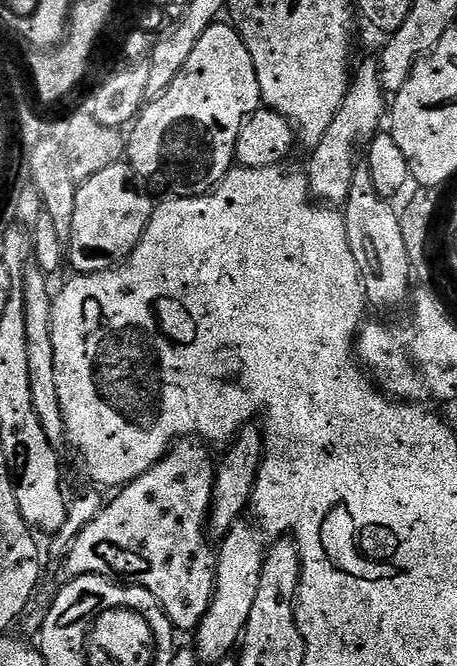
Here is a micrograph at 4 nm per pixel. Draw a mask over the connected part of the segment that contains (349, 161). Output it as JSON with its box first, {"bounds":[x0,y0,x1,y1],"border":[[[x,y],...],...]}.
{"bounds":[306,59,390,206],"border":[[[375,59],[368,60],[361,66],[360,70],[355,71],[354,77],[348,86],[348,93],[342,102],[342,106],[338,110],[338,114],[334,114],[334,122],[330,122],[329,129],[322,136],[322,142],[318,142],[318,146],[311,149],[308,160],[308,168],[306,167],[306,175],[308,178],[308,190],[319,203],[325,206],[342,206],[350,198],[350,181],[354,178],[354,170],[358,163],[356,151],[361,151],[362,146],[367,145],[368,141],[381,131],[383,122],[386,120],[386,113],[390,108],[390,100],[384,91],[382,82],[380,81],[380,65]]]}

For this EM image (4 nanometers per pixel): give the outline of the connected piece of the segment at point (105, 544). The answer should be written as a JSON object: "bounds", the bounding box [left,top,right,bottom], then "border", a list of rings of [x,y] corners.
{"bounds":[64,438,218,634],"border":[[[184,438],[172,445],[168,449],[163,458],[161,458],[154,467],[146,470],[146,474],[142,474],[137,480],[132,480],[129,484],[123,485],[115,493],[116,496],[112,501],[105,503],[101,511],[96,515],[95,519],[90,521],[88,525],[82,529],[79,535],[76,536],[76,541],[72,543],[71,548],[68,549],[64,560],[65,577],[75,578],[77,576],[102,576],[105,578],[119,578],[121,581],[127,582],[129,585],[145,588],[150,590],[150,594],[154,594],[154,598],[158,598],[158,602],[162,606],[162,610],[166,614],[166,618],[170,618],[173,629],[177,633],[188,634],[195,633],[196,627],[202,622],[202,618],[206,614],[206,610],[210,606],[210,602],[216,593],[216,557],[218,555],[217,549],[208,545],[210,541],[210,513],[212,511],[212,495],[215,490],[216,472],[218,469],[217,461],[212,461],[212,456],[204,448],[205,445],[200,442],[193,442],[191,439]]]}

